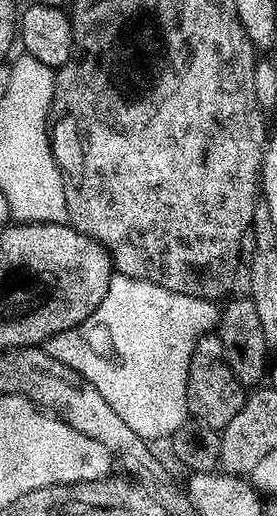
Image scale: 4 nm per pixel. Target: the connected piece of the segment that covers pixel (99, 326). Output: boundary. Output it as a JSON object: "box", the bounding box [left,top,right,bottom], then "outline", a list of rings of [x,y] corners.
{"box":[45,275,220,442],"outline":[[[112,275],[109,290],[101,298],[101,306],[77,326],[53,334],[45,341],[49,355],[72,367],[88,384],[97,388],[114,413],[146,442],[166,441],[189,419],[187,410],[187,375],[193,350],[203,336],[214,333],[219,323],[220,309],[212,301],[193,298],[165,290],[148,280]]]}

